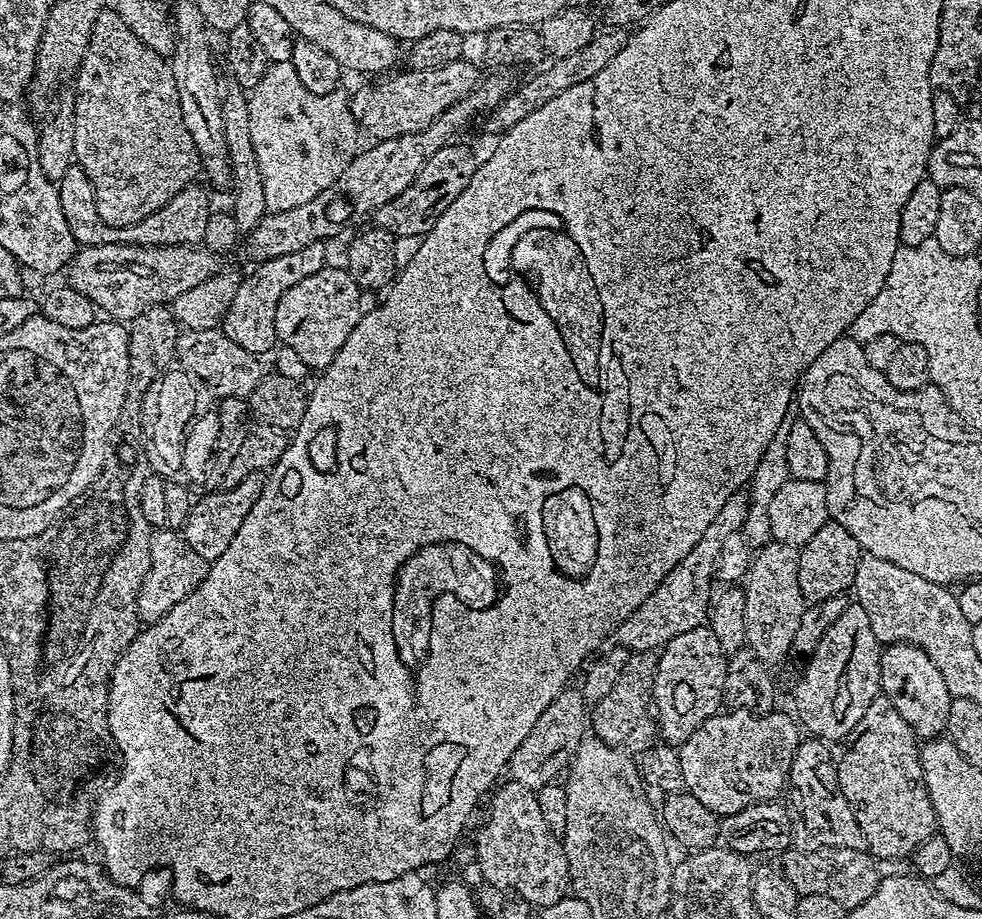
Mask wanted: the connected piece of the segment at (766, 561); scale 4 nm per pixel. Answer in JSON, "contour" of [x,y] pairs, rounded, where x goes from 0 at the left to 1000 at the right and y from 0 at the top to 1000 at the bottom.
{"contour":[[[783,590],[769,602],[760,626],[762,637],[759,634],[756,641],[760,651],[761,704],[782,725],[789,725],[798,713],[807,709],[809,690],[813,686],[813,677],[817,677],[821,658],[813,633],[814,616],[812,596]]]}

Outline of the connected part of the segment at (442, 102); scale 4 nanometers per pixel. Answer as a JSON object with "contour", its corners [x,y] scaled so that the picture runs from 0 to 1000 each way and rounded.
{"contour":[[[474,63],[458,67],[458,72],[414,76],[408,83],[384,86],[387,87],[384,91],[375,91],[363,101],[357,101],[358,126],[374,147],[375,144],[379,147],[380,153],[396,152],[409,146],[434,141],[449,124],[458,120],[458,115],[470,111],[489,90],[491,78],[479,65]]]}

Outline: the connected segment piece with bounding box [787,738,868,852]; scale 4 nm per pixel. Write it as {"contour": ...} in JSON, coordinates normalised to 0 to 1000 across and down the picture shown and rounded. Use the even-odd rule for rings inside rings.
{"contour":[[[834,803],[816,804],[809,820],[807,836],[802,839],[801,856],[804,862],[807,857],[805,878],[813,889],[814,900],[816,897],[823,909],[824,919],[832,923],[865,923],[879,927],[884,917],[878,908],[878,899],[874,899],[874,890],[870,890],[868,874],[855,857],[853,831],[849,823],[847,827],[847,818],[843,814],[846,813]]]}

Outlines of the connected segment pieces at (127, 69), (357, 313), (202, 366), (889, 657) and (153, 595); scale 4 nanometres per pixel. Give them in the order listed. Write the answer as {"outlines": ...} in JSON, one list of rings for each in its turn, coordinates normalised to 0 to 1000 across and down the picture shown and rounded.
{"outlines":[[[[107,11],[100,15],[100,20],[96,24],[96,33],[92,37],[92,46],[86,60],[86,66],[81,70],[76,87],[77,98],[81,106],[78,102],[75,109],[77,114],[75,174],[76,177],[80,178],[81,184],[85,185],[88,192],[92,194],[92,202],[96,202],[100,233],[102,234],[102,239],[108,242],[108,246],[113,248],[131,248],[141,242],[145,242],[153,233],[168,226],[179,211],[185,208],[186,205],[192,203],[199,197],[196,195],[200,190],[205,190],[206,180],[202,163],[198,159],[198,150],[193,146],[193,141],[189,141],[189,137],[185,133],[185,111],[181,104],[181,89],[174,69],[164,58],[157,55],[153,50],[149,50],[149,46],[145,46],[145,41],[141,41],[141,37],[136,37],[136,33],[132,33],[132,28],[128,28],[128,24],[118,12]]],[[[332,289],[324,294],[324,298],[308,303],[308,307],[303,307],[303,311],[298,311],[296,316],[291,316],[291,320],[287,320],[287,329],[283,329],[281,369],[288,378],[302,383],[316,403],[336,399],[344,381],[352,376],[356,359],[365,355],[369,343],[369,316],[360,307],[353,291],[338,291]]],[[[197,356],[184,360],[183,370],[179,373],[179,392],[182,399],[188,400],[193,407],[201,409],[217,432],[229,431],[252,432],[263,420],[267,402],[266,388],[255,381],[246,381],[238,368],[234,368],[223,356]]],[[[906,701],[896,711],[896,752],[906,764],[910,764],[910,773],[923,781],[923,786],[929,791],[934,802],[942,806],[951,805],[962,800],[967,781],[967,764],[971,758],[967,751],[963,751],[963,742],[955,725],[947,720],[947,716],[935,703],[930,701]]],[[[156,578],[153,590],[153,620],[149,620],[149,629],[138,652],[138,667],[144,676],[148,680],[160,679],[170,666],[177,664],[177,659],[181,659],[181,655],[192,649],[204,637],[206,629],[210,629],[212,615],[213,610],[207,609],[200,600],[193,598],[182,578]]]]}

